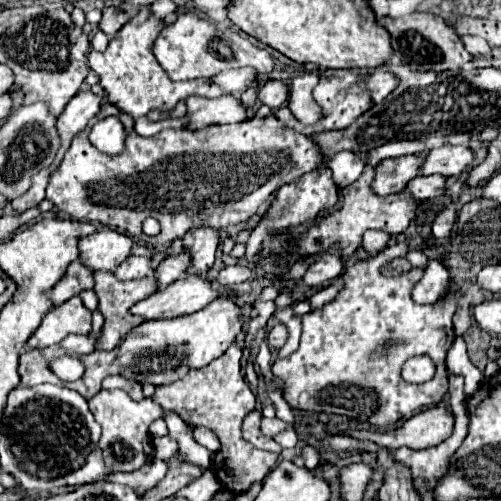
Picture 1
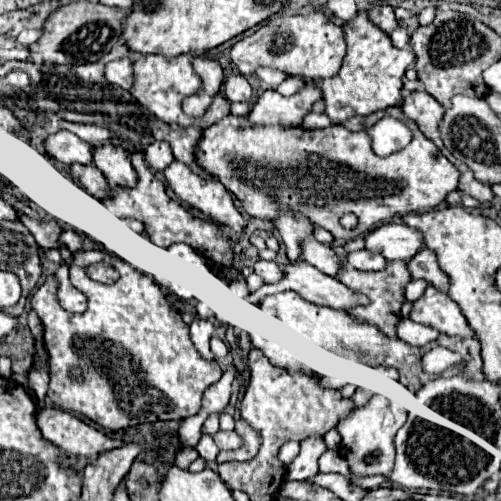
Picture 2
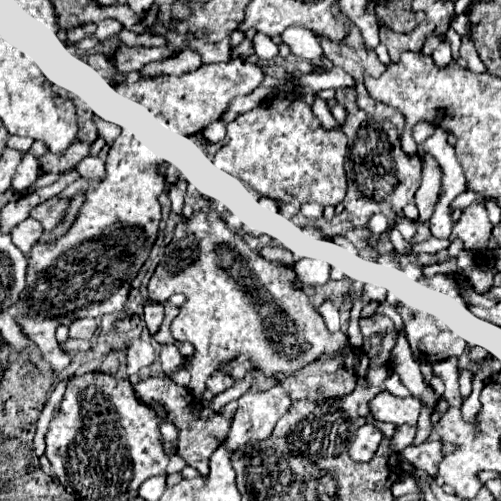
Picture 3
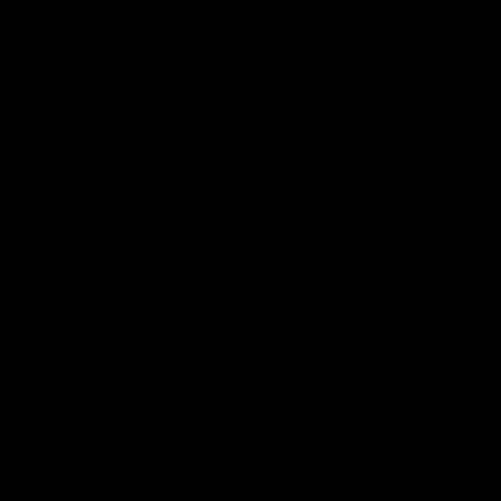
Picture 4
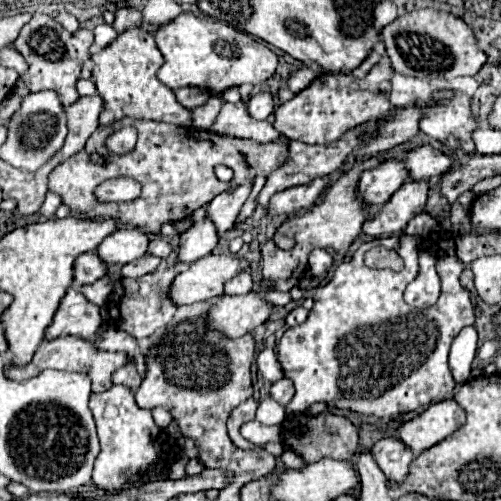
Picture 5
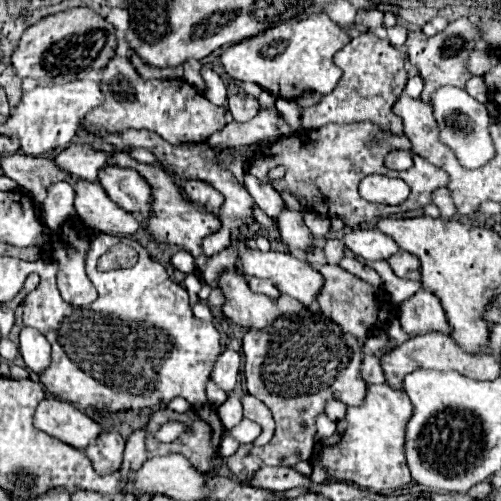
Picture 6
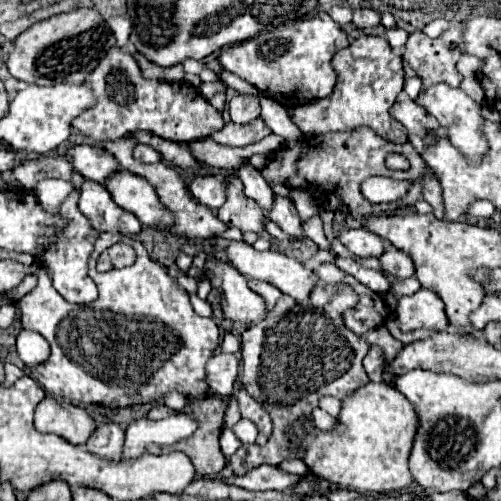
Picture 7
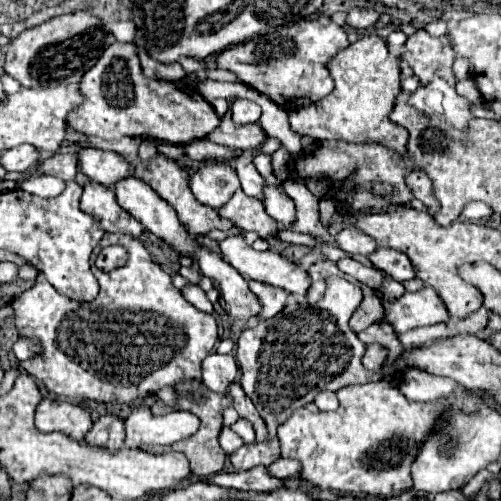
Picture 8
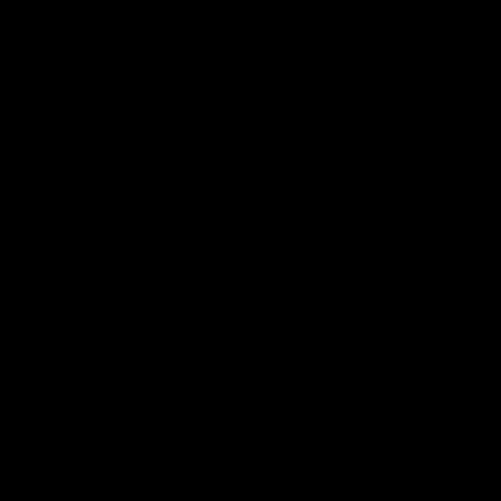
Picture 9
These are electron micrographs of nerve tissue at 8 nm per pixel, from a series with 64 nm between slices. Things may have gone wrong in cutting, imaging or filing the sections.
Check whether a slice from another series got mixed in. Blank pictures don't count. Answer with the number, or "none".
3

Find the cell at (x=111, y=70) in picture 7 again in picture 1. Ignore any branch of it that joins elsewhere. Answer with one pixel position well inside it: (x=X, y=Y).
(x=341, y=94)

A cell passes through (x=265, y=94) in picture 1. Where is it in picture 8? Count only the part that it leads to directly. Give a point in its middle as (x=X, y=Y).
(x=245, y=112)

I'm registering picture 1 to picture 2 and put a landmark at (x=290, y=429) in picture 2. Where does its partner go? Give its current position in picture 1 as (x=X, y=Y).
(x=203, y=417)

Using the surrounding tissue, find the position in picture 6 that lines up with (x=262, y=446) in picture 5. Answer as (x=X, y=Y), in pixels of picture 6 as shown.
(x=238, y=446)

